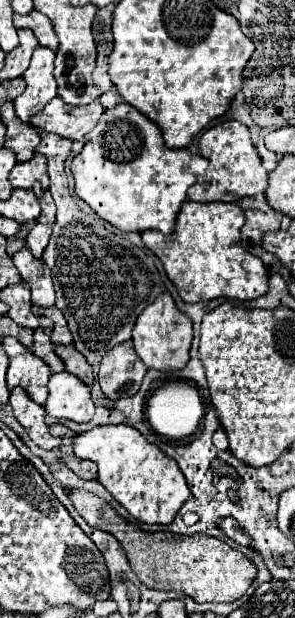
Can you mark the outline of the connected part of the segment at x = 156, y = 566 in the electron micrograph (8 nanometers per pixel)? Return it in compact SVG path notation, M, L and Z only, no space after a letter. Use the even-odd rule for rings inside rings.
M70 490L68 494L78 514L92 526L104 532L110 532L124 546L130 566L140 578L142 584L156 590L174 590L194 598L196 602L234 602L246 594L250 584L256 578L256 566L242 552L230 548L226 542L220 542L204 534L170 534L170 532L142 532L136 526L128 524L118 512L104 502L102 498L84 492Z

